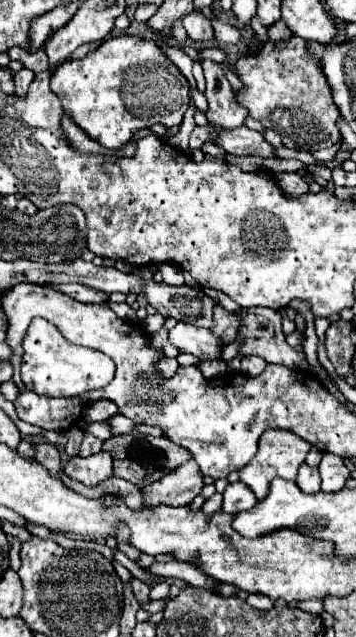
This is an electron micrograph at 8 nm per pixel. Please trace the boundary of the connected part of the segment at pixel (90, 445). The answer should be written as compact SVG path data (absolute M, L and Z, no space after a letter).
M84 434L84 440L80 444L80 456L90 456L94 452L100 452L102 450L102 440L98 440L96 436L92 434Z

